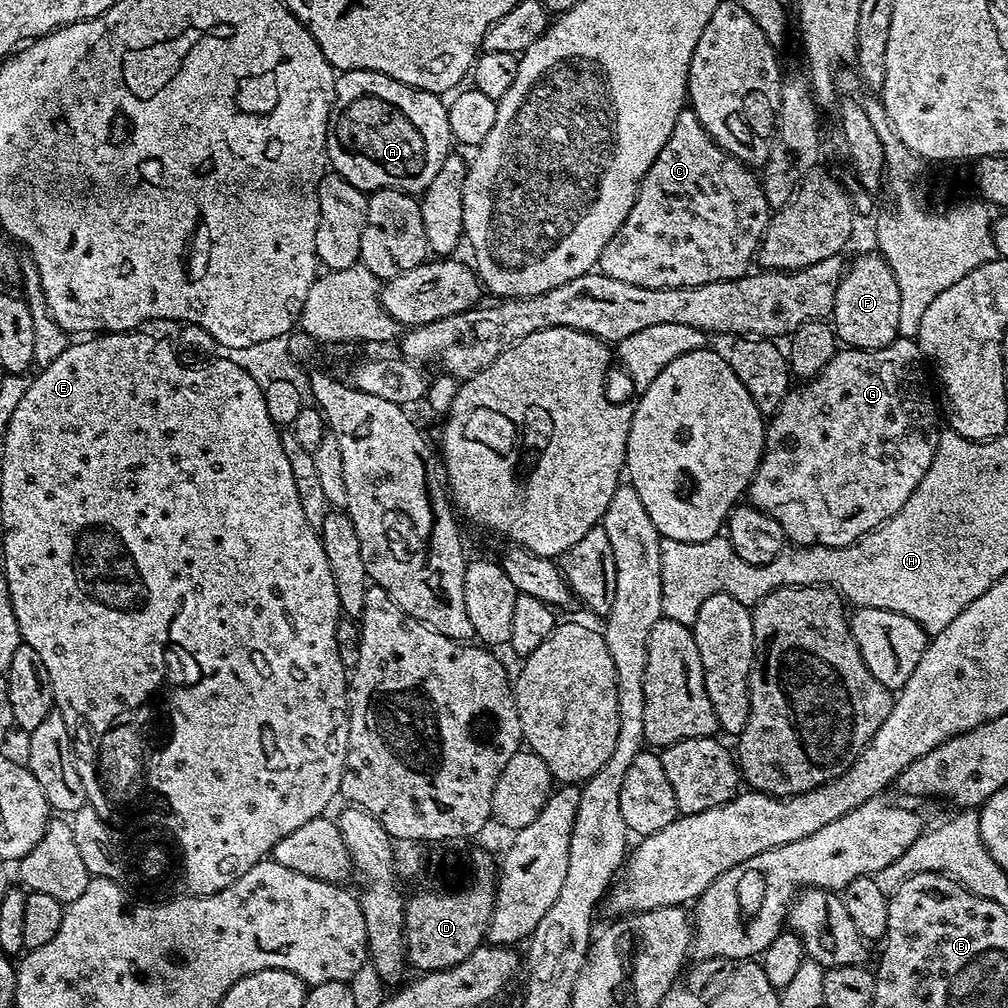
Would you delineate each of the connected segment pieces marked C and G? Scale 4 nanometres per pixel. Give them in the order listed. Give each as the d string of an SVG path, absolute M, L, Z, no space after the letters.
M691 110L680 112L666 146L662 146L636 191L636 201L626 222L622 222L614 238L606 242L599 271L618 278L618 282L647 288L689 288L745 275L770 223L770 205L761 177L752 172L755 171L749 165L735 160L714 143Z
M897 338L885 348L841 347L837 351L836 357L819 374L796 386L800 388L793 387L779 410L772 413L767 421L764 430L764 442L767 447L765 447L764 456L756 468L756 473L752 476L746 496L752 507L770 514L770 518L774 518L774 522L778 522L782 526L785 537L793 545L821 544L824 548L847 548L849 544L855 544L866 533L872 532L891 519L893 514L908 501L910 494L914 494L914 490L918 486L918 482L922 482L926 470L930 470L930 462L934 458L936 447L940 441L942 416L938 411L938 400L934 395L933 385L932 388L928 385L930 372L925 364L926 357L915 339L904 339Z

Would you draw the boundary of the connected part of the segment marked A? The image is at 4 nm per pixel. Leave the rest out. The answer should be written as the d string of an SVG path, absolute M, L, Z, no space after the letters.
M370 70L341 72L336 78L332 113L328 119L328 158L331 171L358 191L371 194L383 188L423 194L434 182L442 162L450 154L454 137L448 121L448 105L437 93L418 90Z

